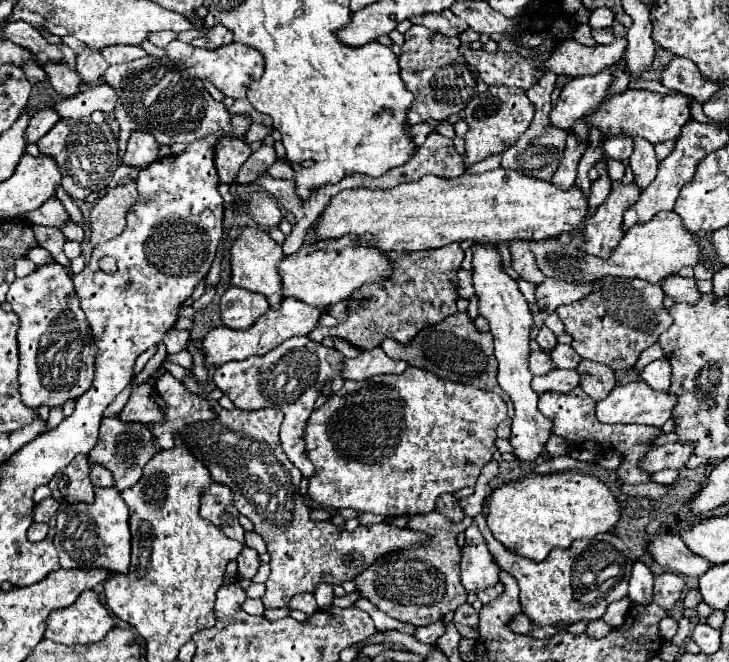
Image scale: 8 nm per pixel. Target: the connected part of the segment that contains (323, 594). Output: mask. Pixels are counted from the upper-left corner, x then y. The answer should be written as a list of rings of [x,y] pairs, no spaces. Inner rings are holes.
[[[318,585],[318,589],[314,589],[314,597],[320,609],[328,609],[332,605],[332,585]]]

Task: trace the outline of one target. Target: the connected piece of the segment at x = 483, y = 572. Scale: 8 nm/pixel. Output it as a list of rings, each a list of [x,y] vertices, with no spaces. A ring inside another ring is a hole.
[[[470,525],[466,531],[466,543],[462,547],[460,579],[466,591],[482,591],[498,583],[498,565],[494,563],[492,553],[486,549],[486,541],[476,525]]]

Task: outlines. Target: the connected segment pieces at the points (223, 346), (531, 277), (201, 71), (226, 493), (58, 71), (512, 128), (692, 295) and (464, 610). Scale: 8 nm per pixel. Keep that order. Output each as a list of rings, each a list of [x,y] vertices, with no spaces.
[[[286,297],[280,305],[280,309],[270,309],[270,313],[262,315],[254,327],[246,329],[246,331],[236,331],[236,329],[228,329],[228,327],[218,327],[212,329],[206,339],[204,339],[204,351],[206,351],[206,367],[210,365],[222,365],[228,361],[242,361],[246,357],[252,355],[266,355],[268,351],[272,351],[274,347],[278,347],[282,341],[294,337],[294,335],[308,335],[312,329],[318,327],[320,317],[328,313],[326,307],[318,309],[318,307],[310,307],[294,297]]]
[[[510,241],[508,245],[510,255],[512,255],[512,269],[530,283],[540,283],[544,277],[534,261],[534,253],[530,251],[528,241]]]
[[[180,43],[180,49],[176,51],[174,45],[170,45],[170,55],[174,59],[182,59],[186,67],[192,67],[200,79],[212,81],[224,95],[228,97],[246,97],[246,89],[252,81],[260,79],[264,73],[264,57],[254,47],[246,47],[242,43],[230,43],[226,47],[218,49],[196,49],[192,45]]]
[[[212,483],[200,499],[200,515],[222,529],[230,539],[244,543],[244,529],[238,523],[238,509],[234,507],[232,493],[226,485]]]
[[[50,61],[50,63],[44,63],[44,65],[42,63],[38,63],[38,65],[46,71],[50,85],[54,87],[54,91],[60,97],[74,97],[80,91],[80,87],[84,85],[80,75],[70,65],[62,63],[62,61],[58,61],[58,63]]]
[[[488,87],[484,93],[474,97],[470,105],[466,107],[466,123],[468,133],[464,135],[464,165],[470,167],[490,155],[504,153],[508,147],[512,147],[518,137],[530,127],[530,121],[534,117],[534,105],[526,97],[524,91],[516,91],[512,87]]]
[[[680,275],[666,277],[662,281],[662,289],[674,301],[684,301],[684,303],[690,303],[690,305],[698,303],[698,297],[702,297],[702,293],[696,287],[696,279],[684,279]]]
[[[464,603],[456,609],[452,623],[456,625],[462,637],[478,639],[478,611],[470,603]]]

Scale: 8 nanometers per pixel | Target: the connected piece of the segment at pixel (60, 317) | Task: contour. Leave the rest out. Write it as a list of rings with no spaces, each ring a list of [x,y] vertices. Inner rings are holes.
[[[52,261],[36,273],[16,279],[6,295],[14,313],[20,317],[20,395],[28,407],[62,407],[68,399],[78,399],[94,381],[96,349],[90,341],[90,327],[80,307],[68,271]]]

